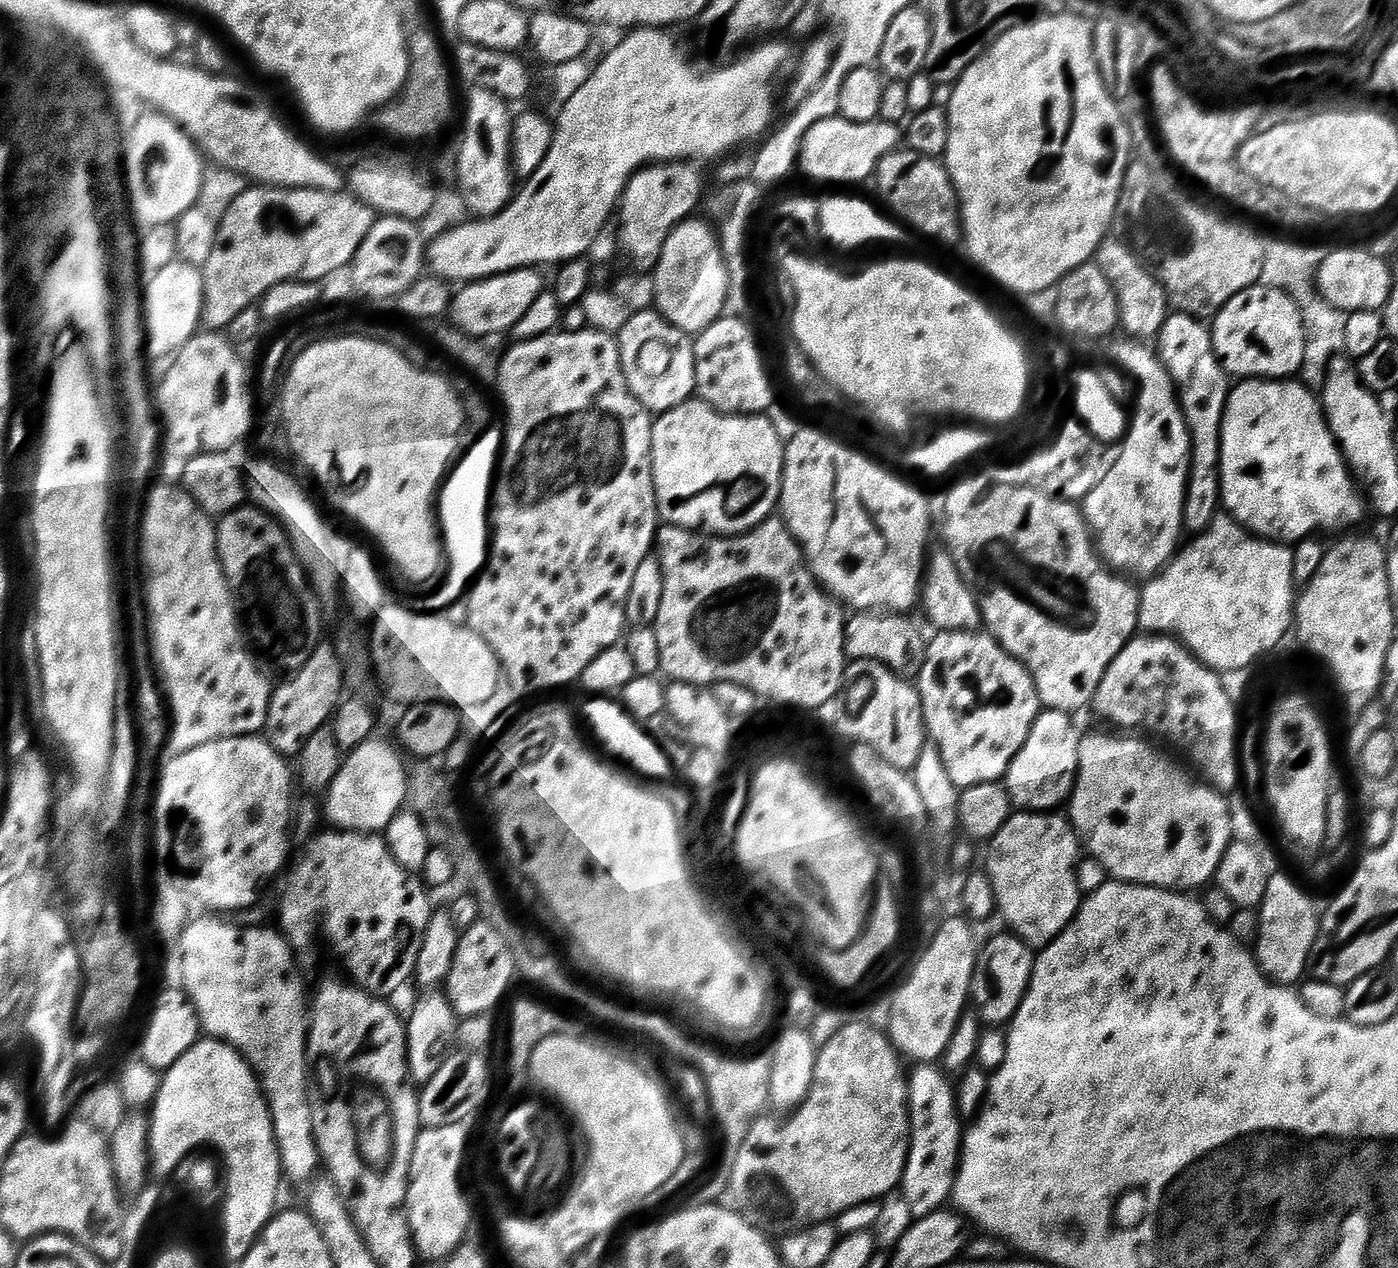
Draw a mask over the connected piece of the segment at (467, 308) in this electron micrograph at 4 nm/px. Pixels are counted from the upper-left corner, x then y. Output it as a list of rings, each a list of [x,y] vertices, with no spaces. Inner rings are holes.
[[[519,268],[513,272],[503,272],[497,276],[487,276],[484,280],[465,283],[461,292],[452,297],[450,309],[451,323],[466,334],[489,338],[499,332],[511,333],[512,328],[534,306],[534,302],[546,291],[546,284],[536,268]]]

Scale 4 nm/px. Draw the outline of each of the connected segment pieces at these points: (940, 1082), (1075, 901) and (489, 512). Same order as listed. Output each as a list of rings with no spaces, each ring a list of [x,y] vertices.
[[[920,1062],[913,1068],[916,1069],[913,1072],[911,1069],[908,1076],[908,1121],[912,1127],[912,1141],[898,1192],[904,1195],[909,1210],[913,1212],[911,1215],[919,1218],[941,1211],[947,1205],[944,1203],[952,1200],[966,1128],[956,1104],[957,1089],[953,1081],[951,1084],[947,1080],[945,1069],[932,1062]]]
[[[1017,811],[1008,817],[998,835],[990,841],[988,856],[988,881],[994,886],[999,919],[1009,924],[1011,931],[1026,941],[1033,950],[1043,950],[1070,926],[1082,903],[1082,893],[1076,881],[1076,866],[1082,859],[1082,841],[1076,835],[1071,819],[1064,820],[1060,814]]]
[[[506,426],[491,428],[477,439],[481,440],[465,454],[464,461],[462,456],[451,469],[438,500],[438,524],[442,529],[442,544],[446,549],[448,581],[437,590],[436,600],[444,610],[459,599],[468,598],[471,583],[475,583],[480,574],[490,570],[495,557],[497,495],[505,471],[507,451],[504,447],[510,432]]]

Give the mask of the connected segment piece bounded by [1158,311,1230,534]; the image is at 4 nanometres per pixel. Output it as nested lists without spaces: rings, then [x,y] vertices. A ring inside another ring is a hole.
[[[1173,311],[1162,326],[1158,343],[1159,363],[1167,367],[1172,376],[1192,435],[1192,476],[1188,479],[1184,522],[1193,533],[1199,534],[1200,524],[1211,524],[1217,515],[1218,510],[1213,508],[1212,500],[1221,503],[1220,487],[1216,485],[1216,478],[1220,475],[1216,428],[1222,430],[1230,380],[1216,356],[1209,325],[1203,319],[1189,316],[1186,312]]]

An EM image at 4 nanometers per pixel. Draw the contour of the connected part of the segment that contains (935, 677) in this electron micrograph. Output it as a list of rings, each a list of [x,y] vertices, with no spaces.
[[[937,631],[934,636],[926,644],[918,679],[931,743],[940,748],[958,789],[1003,781],[1042,711],[1036,679],[987,631]]]

